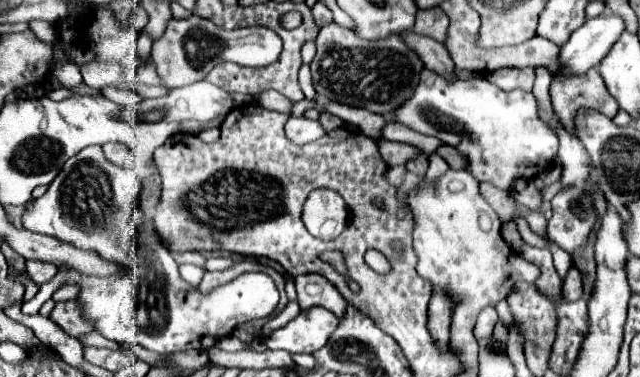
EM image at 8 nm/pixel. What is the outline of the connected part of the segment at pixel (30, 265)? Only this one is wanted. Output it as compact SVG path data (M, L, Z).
M27 261L27 263L25 263L25 269L27 269L29 277L31 277L37 285L43 285L43 283L47 283L49 279L53 279L53 277L57 275L57 269L55 269L51 263Z

